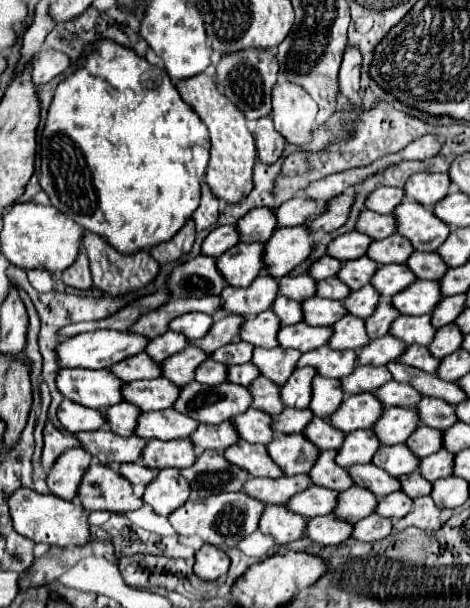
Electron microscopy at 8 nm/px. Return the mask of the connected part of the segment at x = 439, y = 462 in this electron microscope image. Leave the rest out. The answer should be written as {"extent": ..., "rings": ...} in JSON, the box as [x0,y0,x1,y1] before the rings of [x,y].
{"extent":[418,449,454,483],"rings":[[[442,449],[438,453],[432,453],[424,459],[420,459],[418,471],[420,471],[420,475],[424,475],[424,479],[434,483],[440,477],[452,475],[452,461],[454,461],[454,455]]]}

